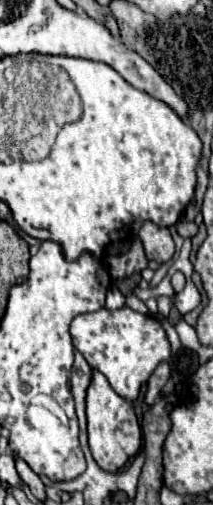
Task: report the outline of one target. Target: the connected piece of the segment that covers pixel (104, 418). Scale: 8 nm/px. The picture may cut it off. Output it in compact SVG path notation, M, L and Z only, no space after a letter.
M92 369L92 381L86 389L86 419L88 419L88 441L92 457L104 471L116 473L132 455L138 453L142 445L142 433L132 403L120 397L110 387L106 377L96 369Z

